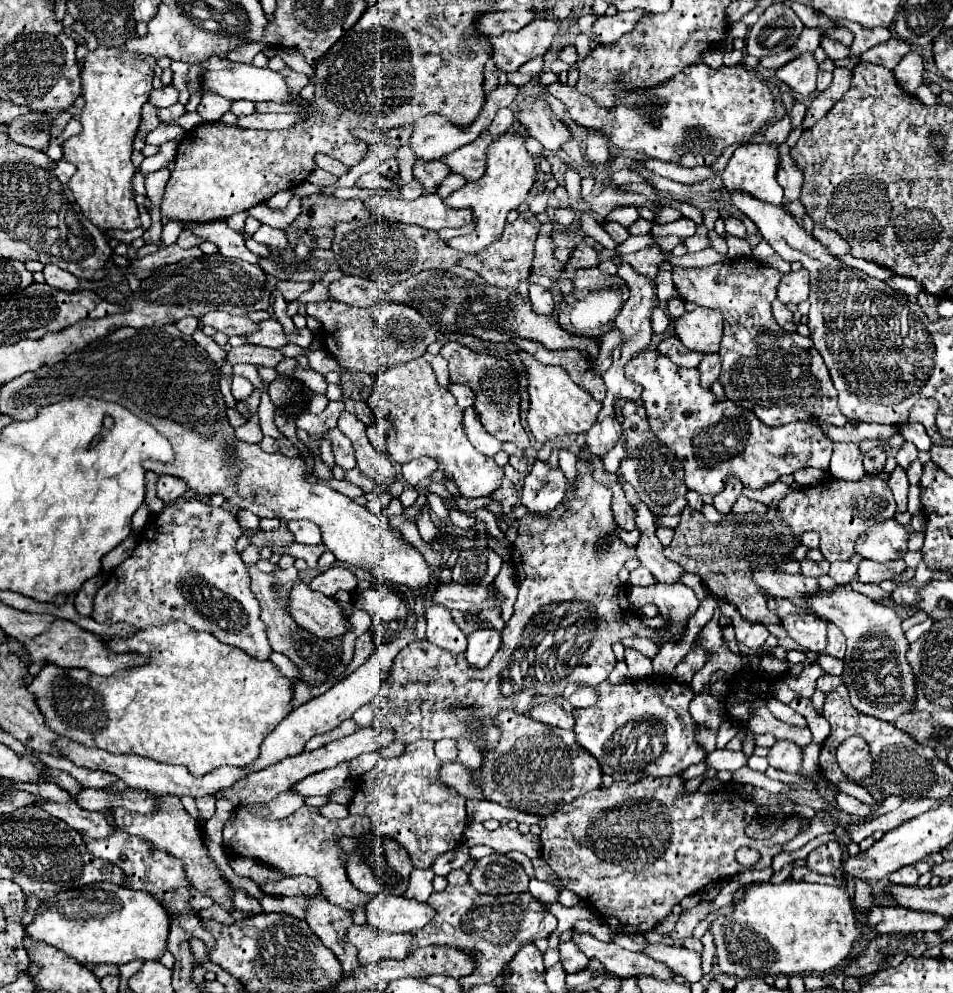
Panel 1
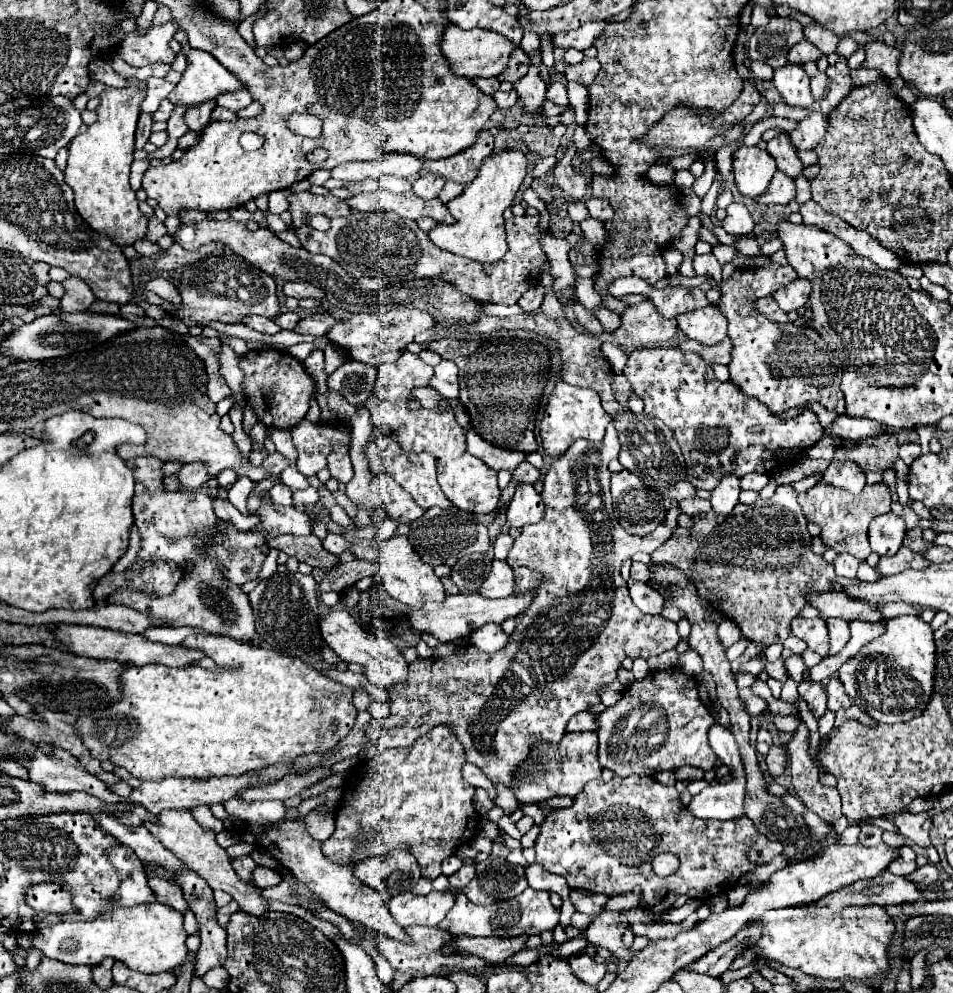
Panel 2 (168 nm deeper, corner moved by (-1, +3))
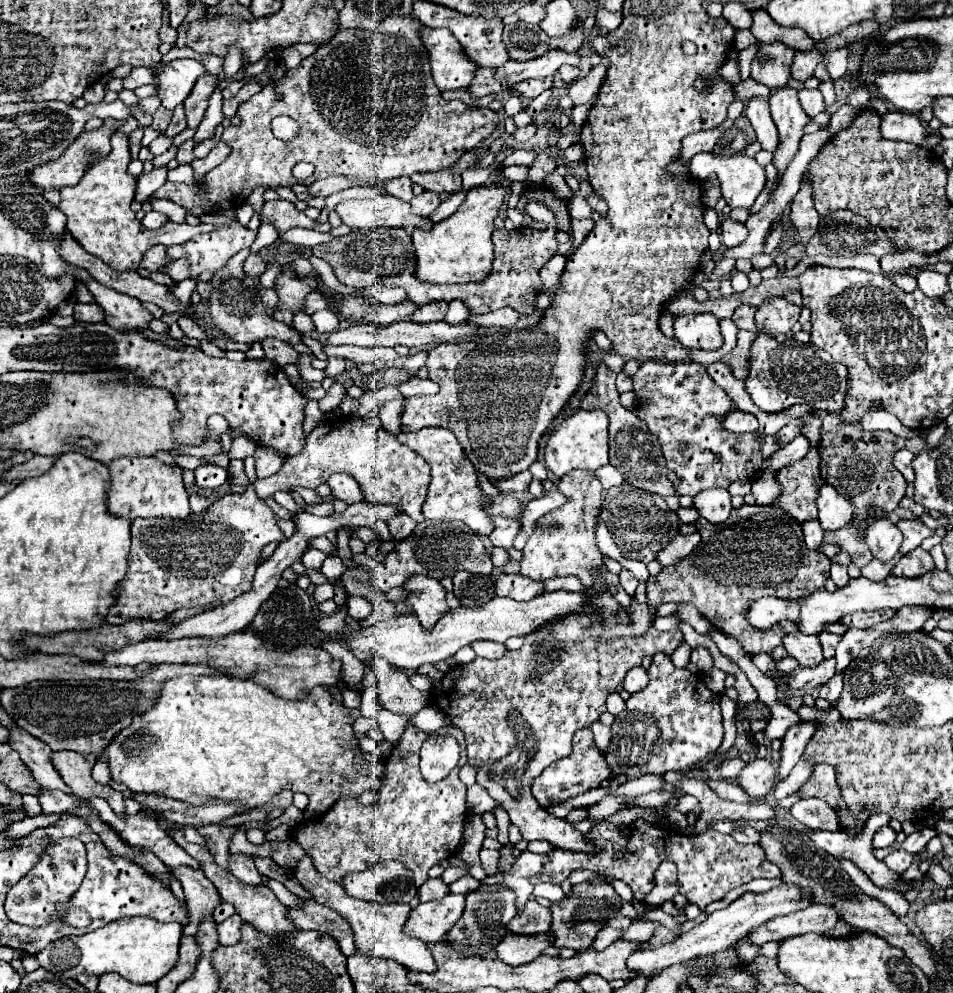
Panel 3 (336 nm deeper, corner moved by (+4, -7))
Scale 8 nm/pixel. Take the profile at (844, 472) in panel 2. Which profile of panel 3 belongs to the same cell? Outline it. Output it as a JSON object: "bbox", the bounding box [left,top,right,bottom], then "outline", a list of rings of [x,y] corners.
{"bbox":[818,484,854,530],"outline":[[[822,484],[818,490],[818,520],[822,524],[824,530],[836,530],[842,528],[844,524],[848,524],[848,520],[852,520],[854,514],[854,506],[852,502],[838,494],[836,488],[832,488],[832,484]]]}

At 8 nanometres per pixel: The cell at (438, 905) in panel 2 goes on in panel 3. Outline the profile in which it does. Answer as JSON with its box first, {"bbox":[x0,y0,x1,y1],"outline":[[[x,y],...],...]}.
{"bbox":[404,894,464,942],"outline":[[[448,894],[442,900],[420,904],[410,910],[408,920],[404,924],[404,934],[410,938],[418,938],[422,942],[442,940],[448,930],[456,924],[464,910],[462,894]]]}

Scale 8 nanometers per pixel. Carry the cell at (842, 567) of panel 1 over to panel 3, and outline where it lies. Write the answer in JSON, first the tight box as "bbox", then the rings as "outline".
{"bbox":[830,564,850,586],"outline":[[[832,564],[832,570],[830,570],[830,578],[836,582],[836,586],[846,586],[850,582],[850,576],[848,576],[848,566],[840,566],[840,564]]]}

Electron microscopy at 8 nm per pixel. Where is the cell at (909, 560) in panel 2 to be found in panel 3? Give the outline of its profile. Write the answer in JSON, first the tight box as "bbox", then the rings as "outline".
{"bbox":[892,548,934,578],"outline":[[[916,548],[908,554],[904,554],[896,566],[892,568],[892,574],[894,576],[904,576],[904,578],[916,578],[916,576],[922,576],[926,572],[934,570],[934,560],[932,556],[922,550],[922,548]]]}

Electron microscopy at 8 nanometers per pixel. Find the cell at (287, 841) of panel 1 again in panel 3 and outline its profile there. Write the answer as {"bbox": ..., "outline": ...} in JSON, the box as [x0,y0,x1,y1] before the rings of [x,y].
{"bbox":[294,854,436,972],"outline":[[[306,854],[294,868],[294,876],[298,878],[298,882],[312,894],[312,898],[332,910],[336,910],[354,930],[354,940],[356,940],[356,950],[360,954],[366,956],[382,956],[382,958],[390,958],[396,960],[398,964],[412,968],[412,970],[420,970],[420,972],[434,972],[436,970],[436,962],[432,960],[432,954],[428,952],[426,944],[420,940],[412,940],[408,936],[402,934],[402,926],[404,920],[410,912],[408,904],[378,904],[378,902],[364,902],[358,898],[352,898],[344,892],[344,888],[338,882],[330,882],[324,876],[320,876],[312,864],[312,858]]]}

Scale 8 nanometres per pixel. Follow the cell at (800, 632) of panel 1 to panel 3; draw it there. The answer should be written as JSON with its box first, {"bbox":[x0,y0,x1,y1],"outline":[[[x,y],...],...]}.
{"bbox":[784,632,824,666],"outline":[[[790,632],[784,636],[784,648],[792,658],[800,662],[800,666],[816,666],[824,660],[820,640],[816,634],[808,636],[804,632]]]}

